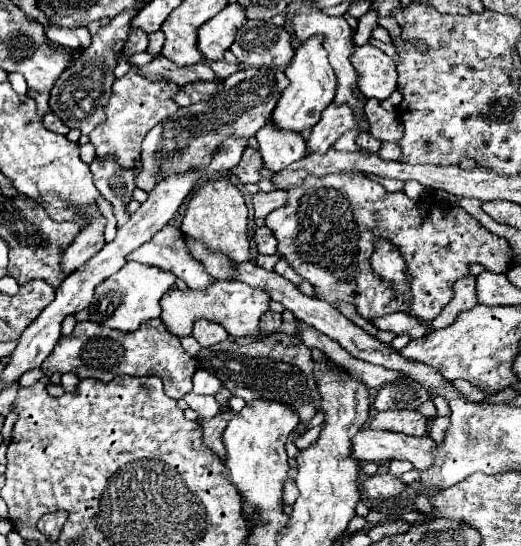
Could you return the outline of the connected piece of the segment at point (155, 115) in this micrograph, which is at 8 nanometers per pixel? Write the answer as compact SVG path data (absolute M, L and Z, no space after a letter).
M134 68L116 80L112 84L112 96L104 108L106 120L90 134L90 142L96 148L98 156L114 154L120 162L120 166L134 168L134 160L140 158L140 144L144 136L166 116L174 114L178 110L178 104L172 100L174 92L178 92L180 86L174 82L150 82L134 72Z

